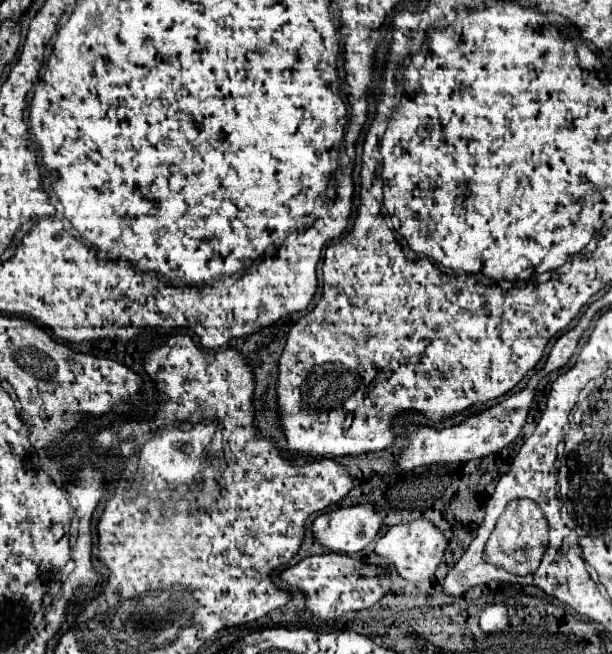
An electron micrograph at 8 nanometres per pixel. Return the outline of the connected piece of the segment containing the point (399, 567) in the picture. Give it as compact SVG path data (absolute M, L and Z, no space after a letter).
M419 518L419 520L413 520L413 522L405 522L405 524L397 524L393 526L385 536L381 536L375 544L375 552L383 558L387 558L395 570L399 572L401 578L405 580L411 580L411 582L421 582L421 580L427 580L435 574L437 566L441 564L443 560L443 554L445 554L445 548L447 548L447 540L445 536L441 534L441 530L429 522L427 518Z

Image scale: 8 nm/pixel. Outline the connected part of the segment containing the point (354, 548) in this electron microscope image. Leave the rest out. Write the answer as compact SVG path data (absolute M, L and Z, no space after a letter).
M371 502L325 512L325 514L321 514L313 522L315 540L321 546L325 546L327 550L339 552L339 554L355 554L355 552L361 552L363 548L367 548L375 540L375 536L377 536L377 532L381 528L383 528L383 518L377 514L377 508Z

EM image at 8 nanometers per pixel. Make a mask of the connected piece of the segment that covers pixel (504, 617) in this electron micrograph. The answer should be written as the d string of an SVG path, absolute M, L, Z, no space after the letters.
M489 606L481 612L481 630L483 632L497 632L497 630L503 630L505 626L509 624L509 614L505 610L505 606Z

